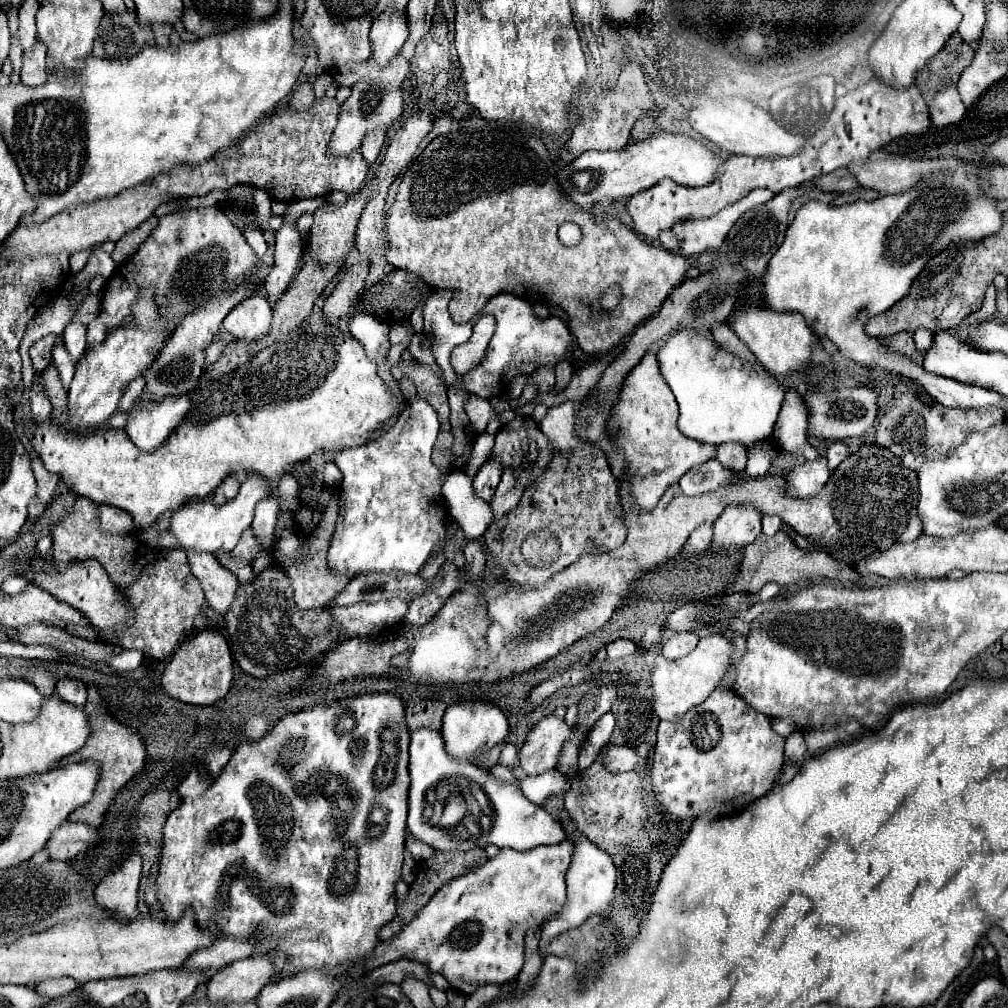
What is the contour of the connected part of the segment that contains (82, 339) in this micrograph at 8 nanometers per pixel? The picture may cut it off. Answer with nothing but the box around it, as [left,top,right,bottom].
[64,322,88,362]

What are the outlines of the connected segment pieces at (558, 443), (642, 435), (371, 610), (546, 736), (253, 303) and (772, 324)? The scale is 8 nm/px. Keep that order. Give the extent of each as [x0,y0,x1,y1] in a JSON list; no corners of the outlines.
[[540,402,588,452],[614,352,716,510],[330,598,412,636],[520,714,574,776],[224,296,272,340],[728,306,814,376]]

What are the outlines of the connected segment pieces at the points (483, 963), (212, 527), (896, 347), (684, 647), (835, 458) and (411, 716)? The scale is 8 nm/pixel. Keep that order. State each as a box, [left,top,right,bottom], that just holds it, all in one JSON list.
[[362,840,572,994],[170,474,270,554],[886,332,922,360],[662,632,698,660],[826,442,848,472],[406,698,446,730]]

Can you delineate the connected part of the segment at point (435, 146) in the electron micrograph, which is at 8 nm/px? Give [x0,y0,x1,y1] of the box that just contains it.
[386,126,688,354]

